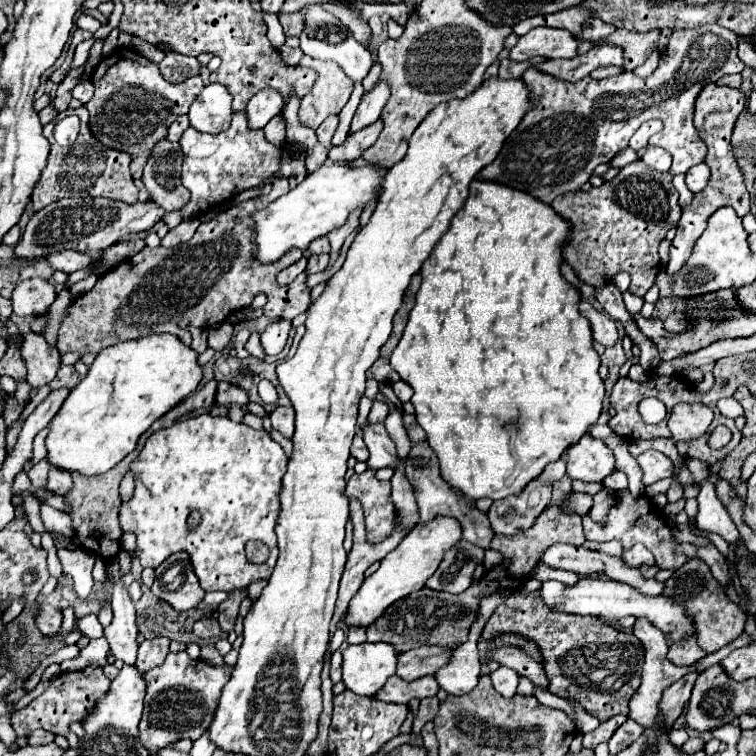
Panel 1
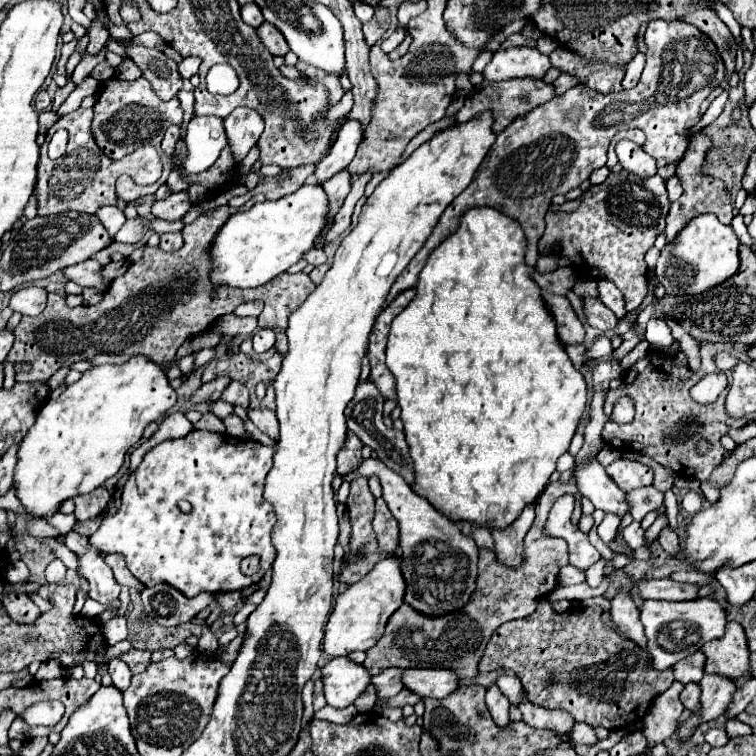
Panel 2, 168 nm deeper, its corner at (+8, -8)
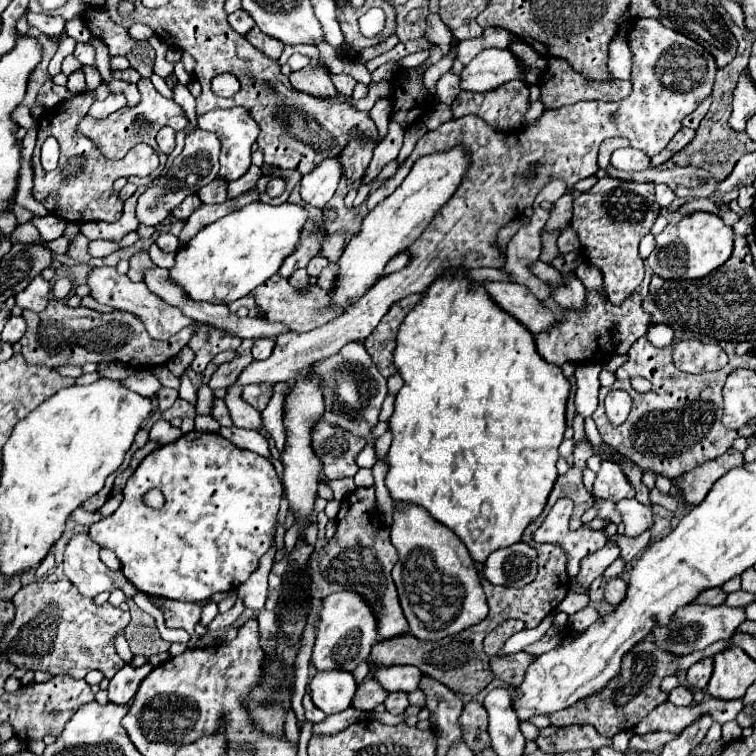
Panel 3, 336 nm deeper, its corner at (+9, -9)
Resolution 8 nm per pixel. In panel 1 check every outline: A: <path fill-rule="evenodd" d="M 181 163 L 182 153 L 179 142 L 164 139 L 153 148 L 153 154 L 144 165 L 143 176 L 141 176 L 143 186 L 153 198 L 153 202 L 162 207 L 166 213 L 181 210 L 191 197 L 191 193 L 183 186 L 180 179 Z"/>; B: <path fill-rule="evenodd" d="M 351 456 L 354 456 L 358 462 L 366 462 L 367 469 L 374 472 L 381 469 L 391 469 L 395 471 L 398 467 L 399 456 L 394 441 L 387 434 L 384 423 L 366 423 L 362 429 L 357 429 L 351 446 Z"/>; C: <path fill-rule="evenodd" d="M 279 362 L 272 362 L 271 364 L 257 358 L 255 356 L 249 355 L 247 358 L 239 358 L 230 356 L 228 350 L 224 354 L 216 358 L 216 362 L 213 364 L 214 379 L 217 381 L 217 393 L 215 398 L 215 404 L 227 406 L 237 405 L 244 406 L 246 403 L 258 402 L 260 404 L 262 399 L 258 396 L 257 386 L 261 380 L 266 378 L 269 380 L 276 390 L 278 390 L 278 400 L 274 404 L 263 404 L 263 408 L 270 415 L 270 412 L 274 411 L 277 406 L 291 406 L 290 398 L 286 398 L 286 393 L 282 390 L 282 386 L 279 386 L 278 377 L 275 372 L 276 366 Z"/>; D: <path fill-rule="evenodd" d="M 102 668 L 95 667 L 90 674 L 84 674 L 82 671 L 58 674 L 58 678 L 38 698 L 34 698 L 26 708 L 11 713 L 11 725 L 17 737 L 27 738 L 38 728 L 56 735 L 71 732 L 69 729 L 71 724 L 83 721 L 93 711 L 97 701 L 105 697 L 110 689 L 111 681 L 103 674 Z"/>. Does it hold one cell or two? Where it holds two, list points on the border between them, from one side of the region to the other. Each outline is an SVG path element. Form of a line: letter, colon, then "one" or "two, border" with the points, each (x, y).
A: one
B: two, border (361, 429), (362, 439), (368, 450), (368, 456), (365, 461)
C: two, border (217, 383), (228, 381), (231, 384), (239, 385), (248, 395), (249, 400)
D: one

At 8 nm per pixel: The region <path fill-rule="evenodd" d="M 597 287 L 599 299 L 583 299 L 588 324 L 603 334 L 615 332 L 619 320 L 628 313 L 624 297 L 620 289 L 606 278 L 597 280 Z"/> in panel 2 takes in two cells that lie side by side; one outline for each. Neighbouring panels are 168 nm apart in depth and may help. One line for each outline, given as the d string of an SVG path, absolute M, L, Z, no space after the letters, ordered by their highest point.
M604 278L597 280L599 300L614 312L615 316L624 319L628 311L625 308L625 301L620 289L612 281Z
M585 298L583 306L588 324L602 331L603 334L615 332L619 326L619 318L599 299Z

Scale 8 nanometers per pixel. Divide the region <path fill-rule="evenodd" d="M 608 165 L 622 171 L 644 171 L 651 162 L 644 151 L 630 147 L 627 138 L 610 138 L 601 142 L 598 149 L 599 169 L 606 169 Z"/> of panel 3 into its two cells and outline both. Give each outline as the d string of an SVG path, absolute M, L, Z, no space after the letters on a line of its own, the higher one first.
M610 138L601 142L598 149L598 167L599 169L606 169L610 165L611 154L619 148L630 146L627 138Z
M628 146L611 154L610 165L622 171L644 171L651 166L651 162L644 151Z

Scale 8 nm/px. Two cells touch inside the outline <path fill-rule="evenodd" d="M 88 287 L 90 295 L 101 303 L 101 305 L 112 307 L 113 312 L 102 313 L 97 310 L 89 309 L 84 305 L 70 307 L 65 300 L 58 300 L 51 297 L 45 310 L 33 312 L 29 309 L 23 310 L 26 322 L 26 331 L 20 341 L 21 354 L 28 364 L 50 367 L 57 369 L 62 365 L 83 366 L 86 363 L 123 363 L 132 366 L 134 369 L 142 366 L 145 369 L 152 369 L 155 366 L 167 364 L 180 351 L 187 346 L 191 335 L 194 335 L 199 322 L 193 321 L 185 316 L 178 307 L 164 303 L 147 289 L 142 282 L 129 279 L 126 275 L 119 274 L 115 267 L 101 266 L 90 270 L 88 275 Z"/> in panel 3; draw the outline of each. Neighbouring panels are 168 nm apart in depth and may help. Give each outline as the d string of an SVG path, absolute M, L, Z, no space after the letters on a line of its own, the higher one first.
M101 266L90 270L88 275L88 287L90 295L101 303L101 305L112 307L114 310L123 311L127 314L138 317L145 326L145 330L153 339L166 340L176 335L177 332L184 328L194 326L196 321L185 316L178 307L164 303L161 298L157 297L147 289L142 282L129 279L126 275L119 274L115 267Z
M51 297L45 310L33 312L23 310L26 331L20 341L21 354L28 364L57 369L62 365L83 366L86 363L123 363L134 369L142 366L152 369L167 364L187 346L191 335L194 335L199 322L184 328L166 340L153 339L138 317L123 311L102 313L84 305L70 307L65 300Z

